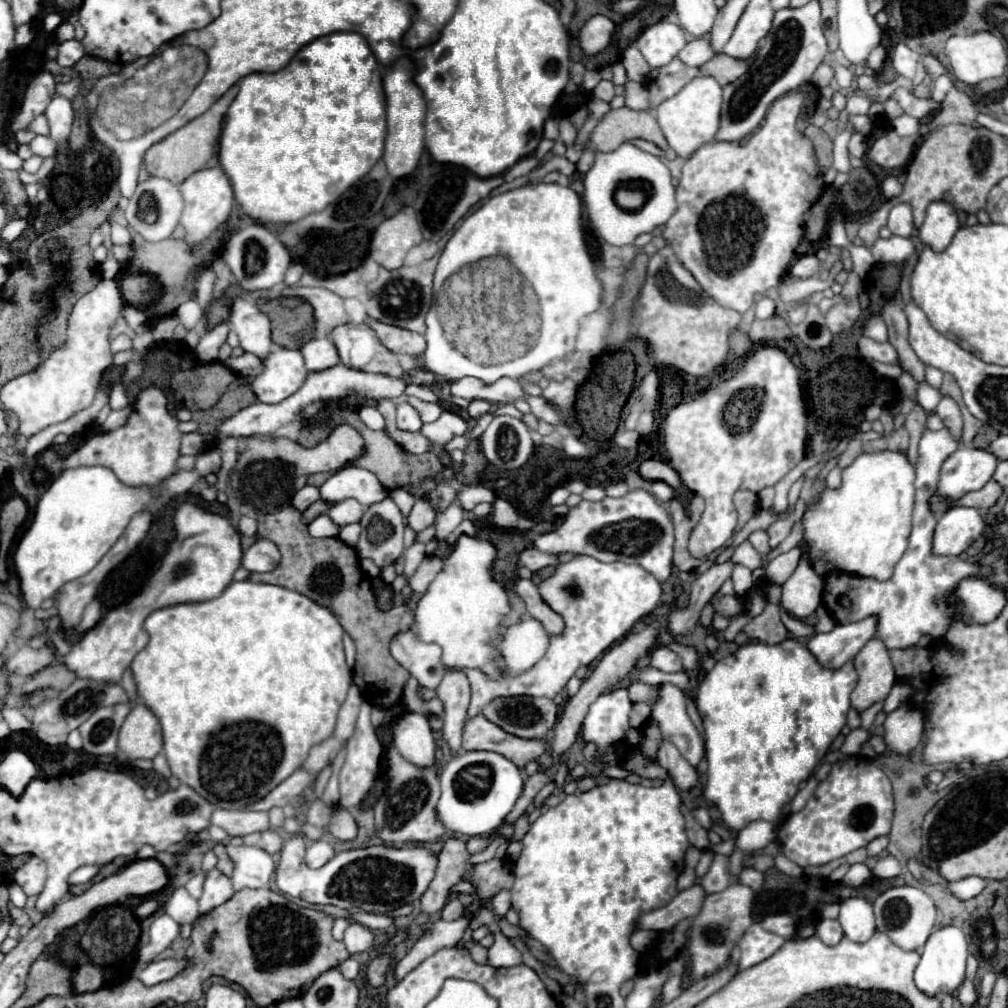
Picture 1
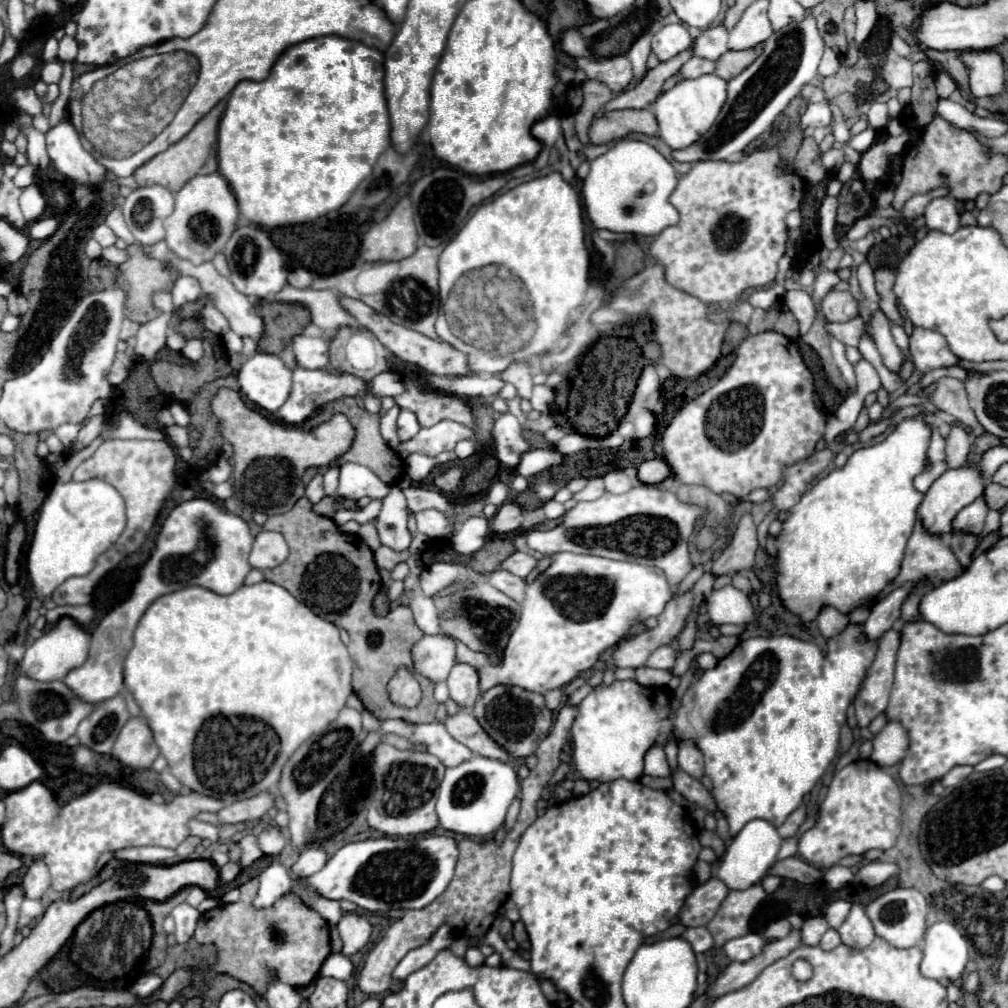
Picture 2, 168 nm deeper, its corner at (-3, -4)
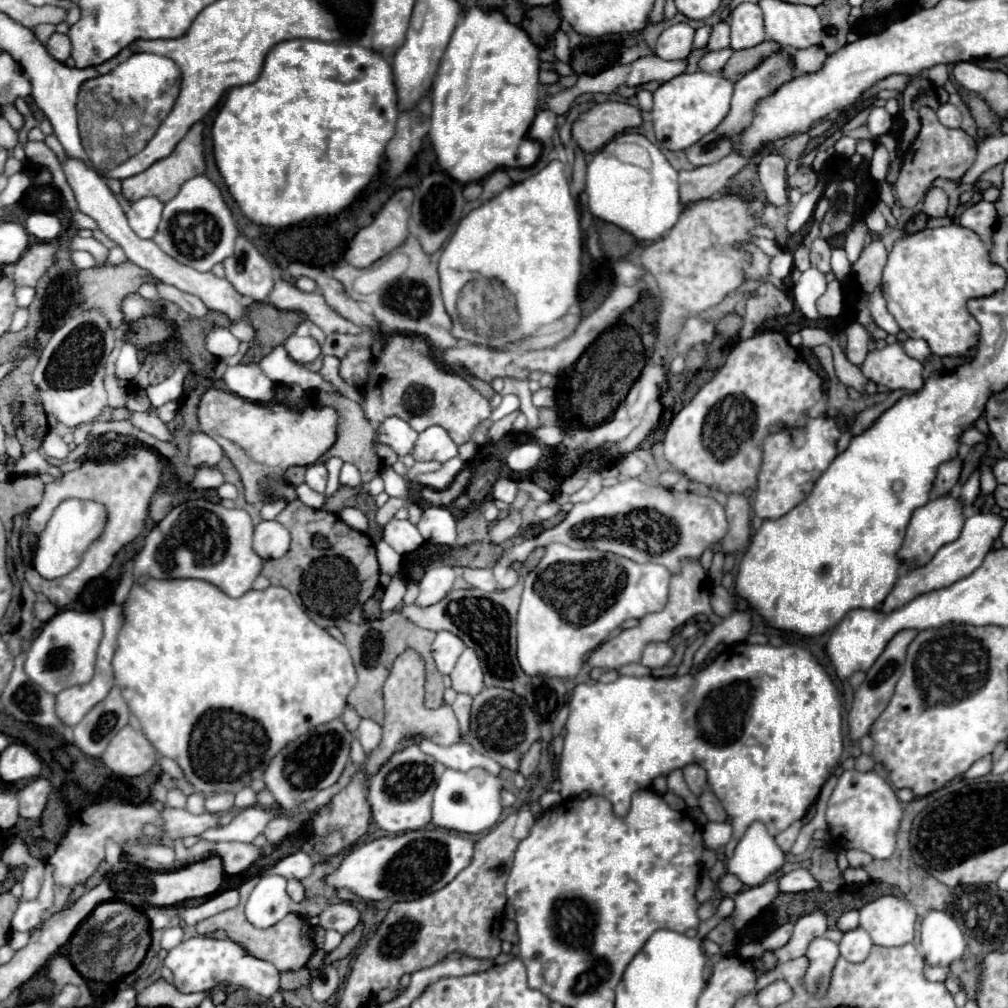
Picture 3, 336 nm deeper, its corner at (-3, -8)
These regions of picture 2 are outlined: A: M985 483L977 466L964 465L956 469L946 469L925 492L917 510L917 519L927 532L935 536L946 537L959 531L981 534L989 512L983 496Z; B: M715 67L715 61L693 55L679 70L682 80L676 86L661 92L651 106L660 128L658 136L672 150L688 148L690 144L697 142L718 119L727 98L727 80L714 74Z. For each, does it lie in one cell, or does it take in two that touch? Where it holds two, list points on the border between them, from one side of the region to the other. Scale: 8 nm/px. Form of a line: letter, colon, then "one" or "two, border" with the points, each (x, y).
A: two, border (982, 495), (980, 494), (976, 497), (953, 518), (953, 531)
B: two, border (713, 73), (703, 73), (695, 78), (682, 79)

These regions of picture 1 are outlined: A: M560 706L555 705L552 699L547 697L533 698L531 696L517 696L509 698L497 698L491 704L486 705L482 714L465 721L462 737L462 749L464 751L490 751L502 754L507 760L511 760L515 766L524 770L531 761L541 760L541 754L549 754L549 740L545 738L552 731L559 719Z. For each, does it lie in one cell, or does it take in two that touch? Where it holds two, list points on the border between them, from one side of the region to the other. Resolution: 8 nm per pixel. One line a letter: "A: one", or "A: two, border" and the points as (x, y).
A: two, border (481, 715), (493, 721), (510, 734), (518, 735), (522, 738), (545, 739)

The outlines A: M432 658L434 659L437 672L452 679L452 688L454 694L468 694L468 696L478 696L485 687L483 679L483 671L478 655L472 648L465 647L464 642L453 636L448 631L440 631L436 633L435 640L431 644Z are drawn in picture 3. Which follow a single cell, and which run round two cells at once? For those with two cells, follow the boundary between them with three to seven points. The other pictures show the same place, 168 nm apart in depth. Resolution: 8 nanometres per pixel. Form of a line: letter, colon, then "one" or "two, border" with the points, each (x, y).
A: two, border (465, 647), (455, 662), (447, 677)

